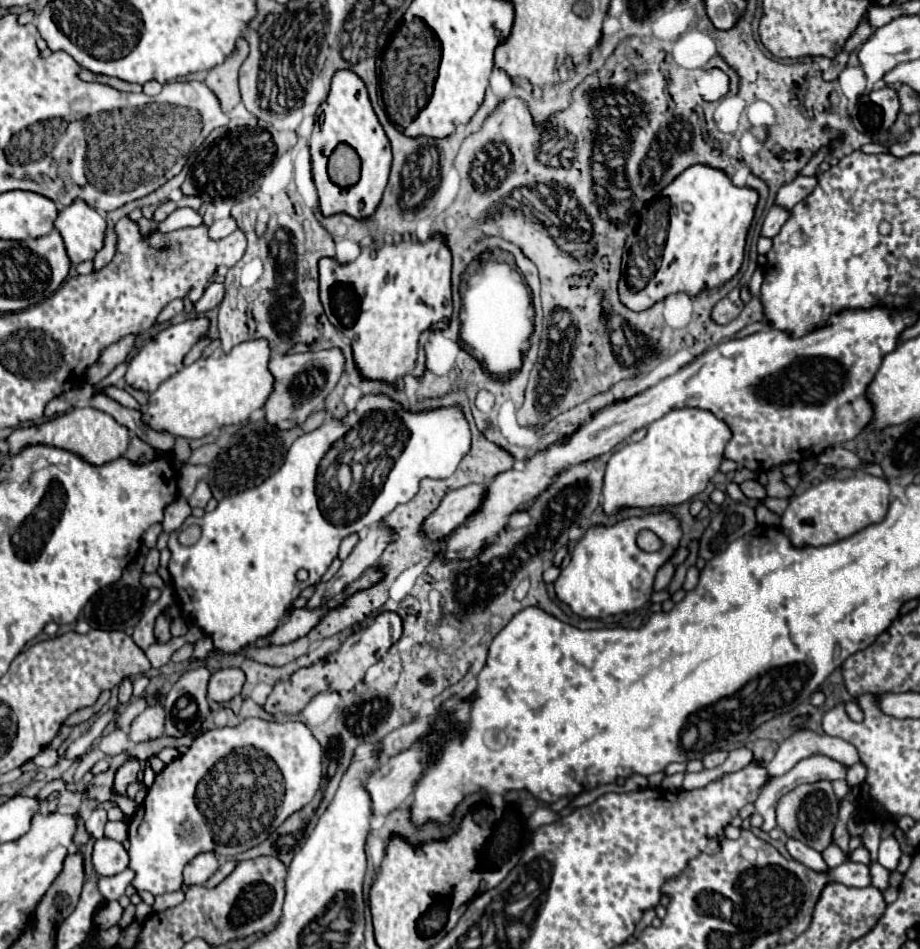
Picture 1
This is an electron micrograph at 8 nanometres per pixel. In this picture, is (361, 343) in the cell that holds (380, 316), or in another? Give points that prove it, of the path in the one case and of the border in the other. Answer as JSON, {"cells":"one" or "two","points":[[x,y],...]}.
{"cells":"one","points":[[375,331]]}

